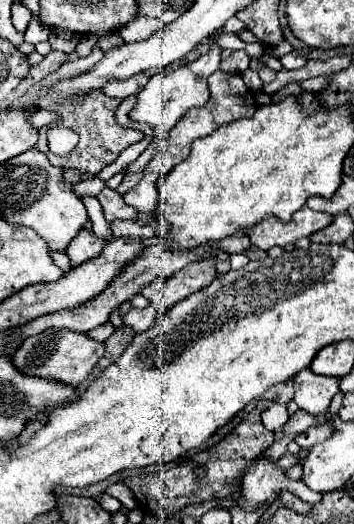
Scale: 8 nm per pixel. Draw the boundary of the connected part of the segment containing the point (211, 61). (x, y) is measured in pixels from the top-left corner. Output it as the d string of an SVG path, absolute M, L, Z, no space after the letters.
M213 45L211 51L207 55L203 55L203 57L199 57L197 61L191 61L185 67L179 67L179 69L169 71L169 73L153 75L149 79L149 83L139 91L137 103L131 109L129 117L133 121L139 121L139 123L149 123L151 127L159 127L161 125L163 131L169 131L185 115L187 109L203 107L209 101L211 93L209 93L207 77L219 69L219 61L221 61L219 47Z

